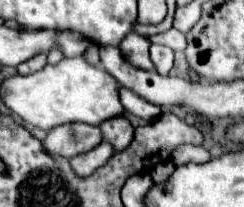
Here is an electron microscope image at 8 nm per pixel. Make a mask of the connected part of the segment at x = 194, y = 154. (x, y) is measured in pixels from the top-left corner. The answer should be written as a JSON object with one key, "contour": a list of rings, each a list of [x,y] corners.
{"contour":[[[183,144],[183,148],[177,148],[175,152],[173,152],[173,164],[189,164],[189,162],[193,162],[193,164],[205,164],[207,160],[211,160],[211,156],[209,156],[209,152],[205,150],[205,148],[195,148],[195,146],[187,146],[187,144]]]}

